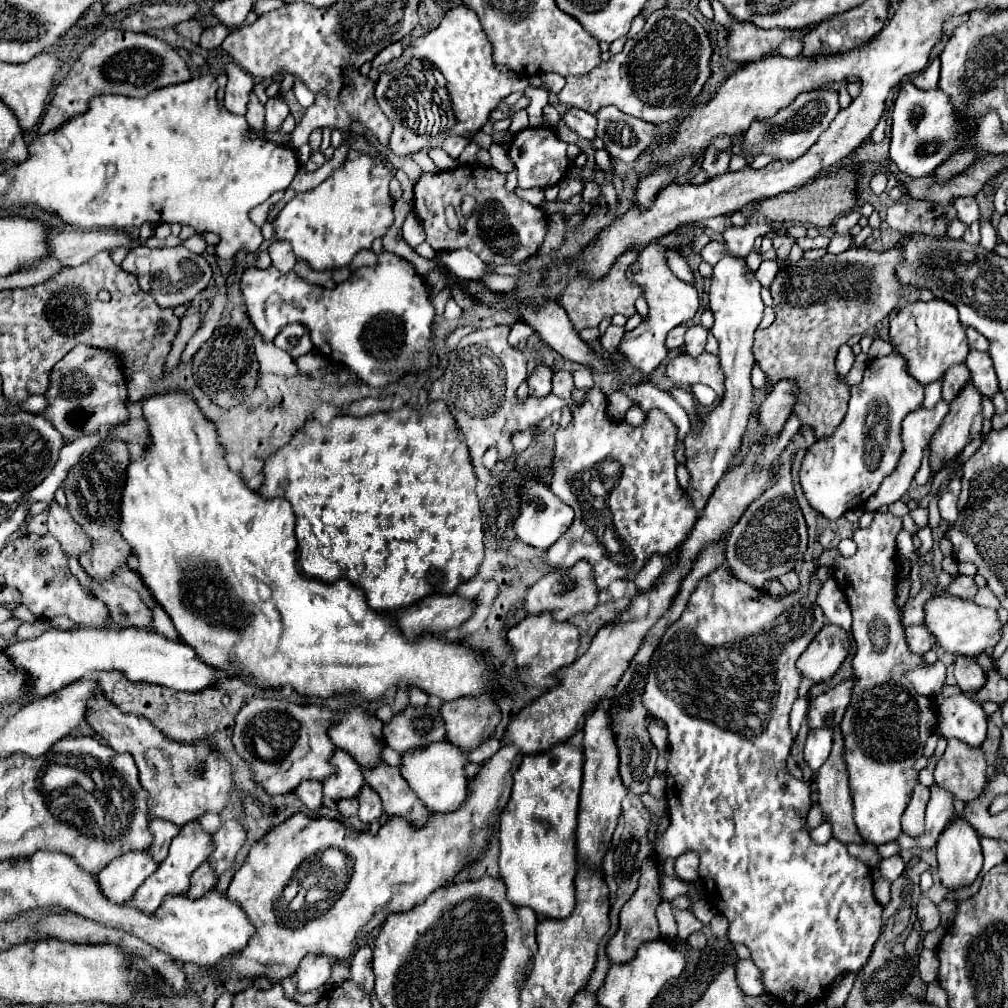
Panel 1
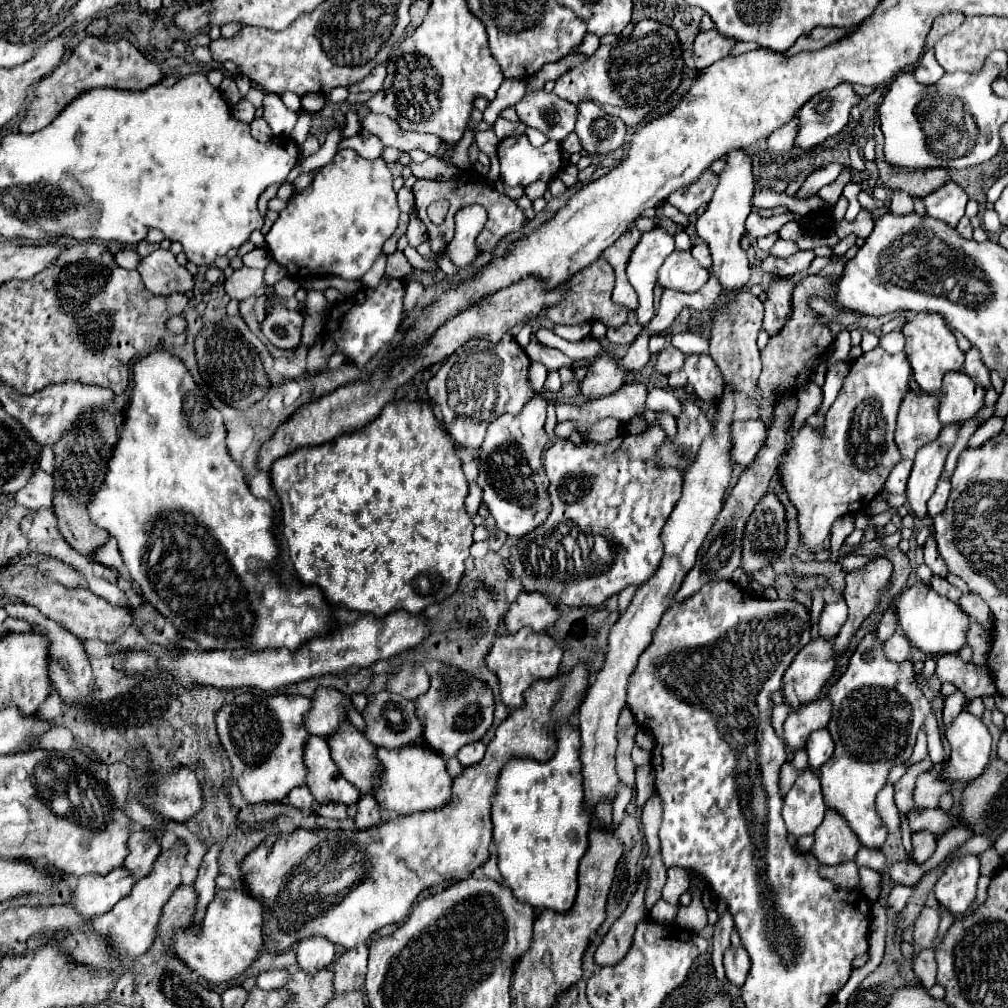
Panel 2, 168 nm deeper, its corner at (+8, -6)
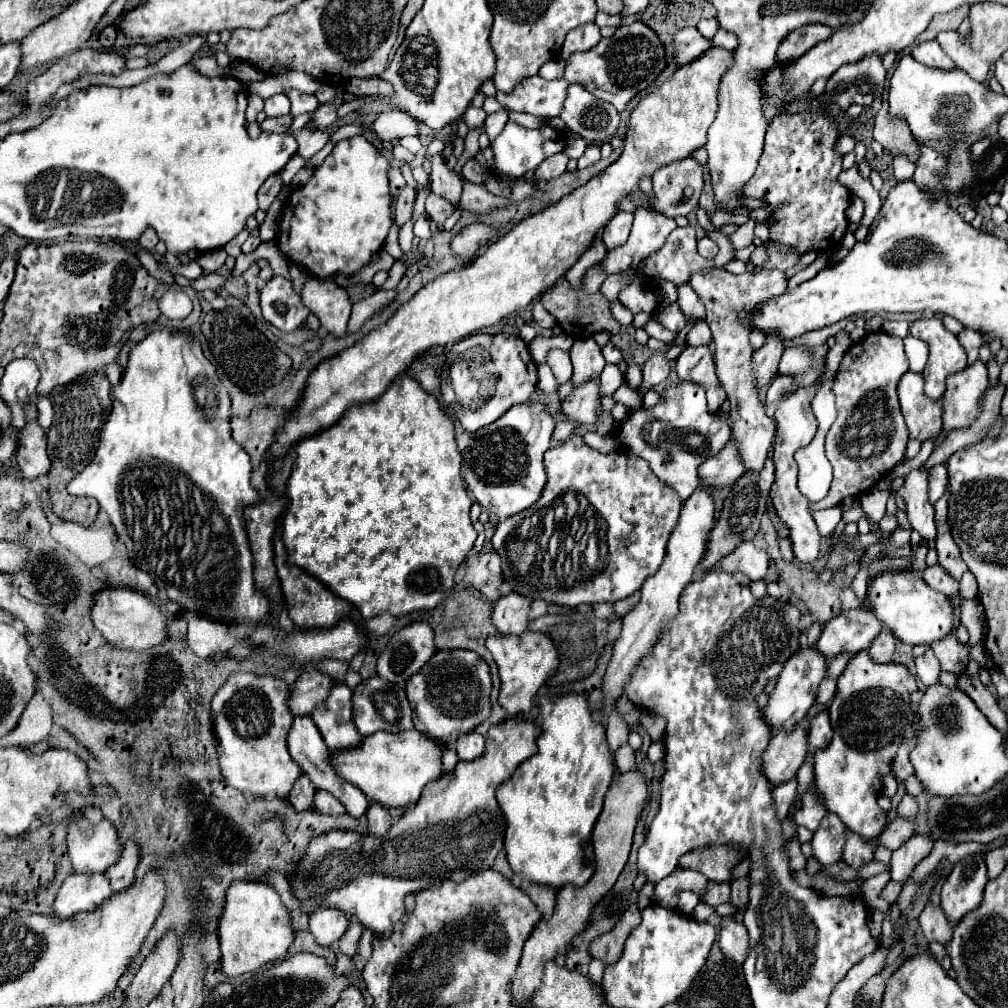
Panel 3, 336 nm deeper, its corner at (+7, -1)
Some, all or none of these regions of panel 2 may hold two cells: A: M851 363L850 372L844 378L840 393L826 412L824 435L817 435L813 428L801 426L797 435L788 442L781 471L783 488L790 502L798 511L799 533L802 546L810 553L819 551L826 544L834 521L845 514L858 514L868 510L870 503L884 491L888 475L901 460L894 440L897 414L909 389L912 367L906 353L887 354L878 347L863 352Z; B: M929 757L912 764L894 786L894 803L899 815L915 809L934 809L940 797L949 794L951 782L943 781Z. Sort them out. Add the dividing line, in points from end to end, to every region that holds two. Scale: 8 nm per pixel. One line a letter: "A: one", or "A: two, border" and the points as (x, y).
A: one
B: two, border (935, 770), (922, 772), (915, 779), (913, 801), (917, 808)

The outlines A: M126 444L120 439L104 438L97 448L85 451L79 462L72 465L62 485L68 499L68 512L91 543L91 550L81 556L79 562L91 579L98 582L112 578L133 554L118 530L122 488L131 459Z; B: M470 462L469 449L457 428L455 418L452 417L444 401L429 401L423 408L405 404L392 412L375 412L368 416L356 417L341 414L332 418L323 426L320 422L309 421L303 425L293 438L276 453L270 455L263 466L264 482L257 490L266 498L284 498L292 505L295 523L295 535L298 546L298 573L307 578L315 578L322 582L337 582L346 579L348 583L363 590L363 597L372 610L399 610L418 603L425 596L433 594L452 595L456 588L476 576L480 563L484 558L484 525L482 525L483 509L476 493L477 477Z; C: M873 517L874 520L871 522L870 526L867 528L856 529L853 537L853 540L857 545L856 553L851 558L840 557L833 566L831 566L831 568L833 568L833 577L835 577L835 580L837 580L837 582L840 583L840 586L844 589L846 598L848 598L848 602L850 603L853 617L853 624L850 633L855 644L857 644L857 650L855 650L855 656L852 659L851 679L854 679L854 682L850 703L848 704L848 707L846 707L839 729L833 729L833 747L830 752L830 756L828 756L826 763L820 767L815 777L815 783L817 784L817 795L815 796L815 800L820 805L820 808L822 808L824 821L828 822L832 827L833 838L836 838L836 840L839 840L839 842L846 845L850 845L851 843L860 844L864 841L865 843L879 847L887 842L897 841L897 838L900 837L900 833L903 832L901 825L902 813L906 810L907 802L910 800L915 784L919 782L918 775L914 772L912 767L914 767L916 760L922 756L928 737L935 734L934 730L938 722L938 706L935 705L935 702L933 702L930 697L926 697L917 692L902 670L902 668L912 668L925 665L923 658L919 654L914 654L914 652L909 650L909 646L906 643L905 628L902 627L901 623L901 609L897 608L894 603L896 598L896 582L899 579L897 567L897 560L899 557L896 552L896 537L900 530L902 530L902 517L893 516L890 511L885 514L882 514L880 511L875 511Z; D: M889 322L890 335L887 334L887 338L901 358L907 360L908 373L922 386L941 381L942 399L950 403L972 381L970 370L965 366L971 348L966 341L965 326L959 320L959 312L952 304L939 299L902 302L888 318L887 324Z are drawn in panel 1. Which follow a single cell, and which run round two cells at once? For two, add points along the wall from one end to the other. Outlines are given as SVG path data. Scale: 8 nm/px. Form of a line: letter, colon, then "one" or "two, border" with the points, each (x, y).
A: one
B: one
C: two, border (839, 729), (843, 739), (842, 757), (847, 771), (853, 820), (863, 840)
D: two, border (964, 363), (951, 366), (943, 374), (941, 380)

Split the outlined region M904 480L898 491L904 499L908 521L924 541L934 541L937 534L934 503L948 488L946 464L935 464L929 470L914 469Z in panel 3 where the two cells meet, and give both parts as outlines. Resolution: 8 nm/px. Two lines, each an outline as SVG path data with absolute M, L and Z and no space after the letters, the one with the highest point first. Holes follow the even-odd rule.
M935 464L928 470L928 499L934 504L946 493L948 488L948 472L946 464Z
M914 469L904 480L898 491L904 499L908 521L924 541L934 541L937 527L934 504L929 503L928 499L928 470Z

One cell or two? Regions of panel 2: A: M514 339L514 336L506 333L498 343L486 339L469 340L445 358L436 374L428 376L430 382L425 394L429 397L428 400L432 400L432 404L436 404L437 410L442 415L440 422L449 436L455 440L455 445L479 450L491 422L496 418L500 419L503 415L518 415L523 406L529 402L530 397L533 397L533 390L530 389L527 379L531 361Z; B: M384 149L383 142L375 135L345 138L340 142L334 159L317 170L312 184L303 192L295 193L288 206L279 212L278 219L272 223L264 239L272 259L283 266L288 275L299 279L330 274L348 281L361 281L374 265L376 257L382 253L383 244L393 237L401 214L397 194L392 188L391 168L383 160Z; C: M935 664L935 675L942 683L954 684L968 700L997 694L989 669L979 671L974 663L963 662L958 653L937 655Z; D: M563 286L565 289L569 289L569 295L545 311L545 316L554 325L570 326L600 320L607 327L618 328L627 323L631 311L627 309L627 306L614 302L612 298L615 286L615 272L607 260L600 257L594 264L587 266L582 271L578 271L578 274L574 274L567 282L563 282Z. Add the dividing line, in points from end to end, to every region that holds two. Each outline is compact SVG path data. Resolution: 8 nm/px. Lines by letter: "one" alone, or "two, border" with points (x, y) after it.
A: one
B: two, border (339, 149), (351, 148), (367, 159), (382, 157)
C: one
D: one

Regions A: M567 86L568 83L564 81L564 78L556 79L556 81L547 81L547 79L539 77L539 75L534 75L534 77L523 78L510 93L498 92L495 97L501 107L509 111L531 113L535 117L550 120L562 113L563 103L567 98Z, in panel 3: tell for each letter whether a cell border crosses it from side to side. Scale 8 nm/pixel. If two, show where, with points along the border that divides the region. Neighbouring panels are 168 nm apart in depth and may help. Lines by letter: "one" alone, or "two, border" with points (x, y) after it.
A: one

